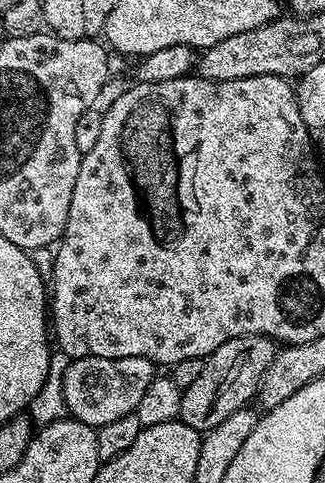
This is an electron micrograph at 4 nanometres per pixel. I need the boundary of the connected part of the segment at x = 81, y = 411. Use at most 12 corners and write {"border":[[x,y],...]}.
{"border":[[73,358],[64,409],[105,426],[136,411],[145,358]]}

